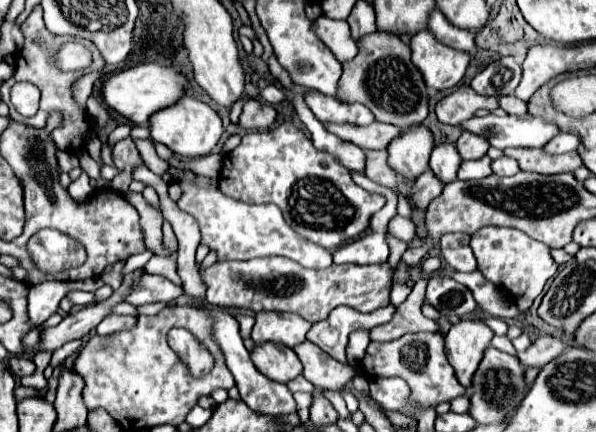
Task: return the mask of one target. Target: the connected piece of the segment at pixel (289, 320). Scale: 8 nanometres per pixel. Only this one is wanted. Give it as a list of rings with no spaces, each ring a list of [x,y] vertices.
[[[257,313],[255,315],[255,327],[253,327],[253,341],[255,343],[281,343],[287,347],[295,347],[305,341],[307,331],[311,329],[311,323],[301,319],[295,313]]]

